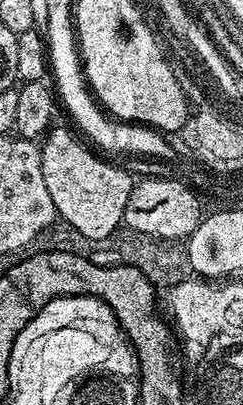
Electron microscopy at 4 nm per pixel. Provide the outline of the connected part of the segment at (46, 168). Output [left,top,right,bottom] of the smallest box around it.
[40,128,132,242]

